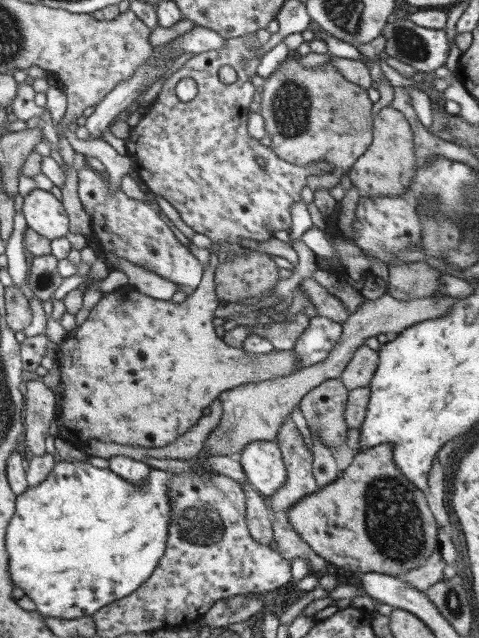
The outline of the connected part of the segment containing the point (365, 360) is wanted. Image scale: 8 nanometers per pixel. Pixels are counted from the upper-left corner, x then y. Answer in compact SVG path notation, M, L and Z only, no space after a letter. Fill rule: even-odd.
M361 345L343 369L340 379L348 391L369 385L379 364L378 352Z

